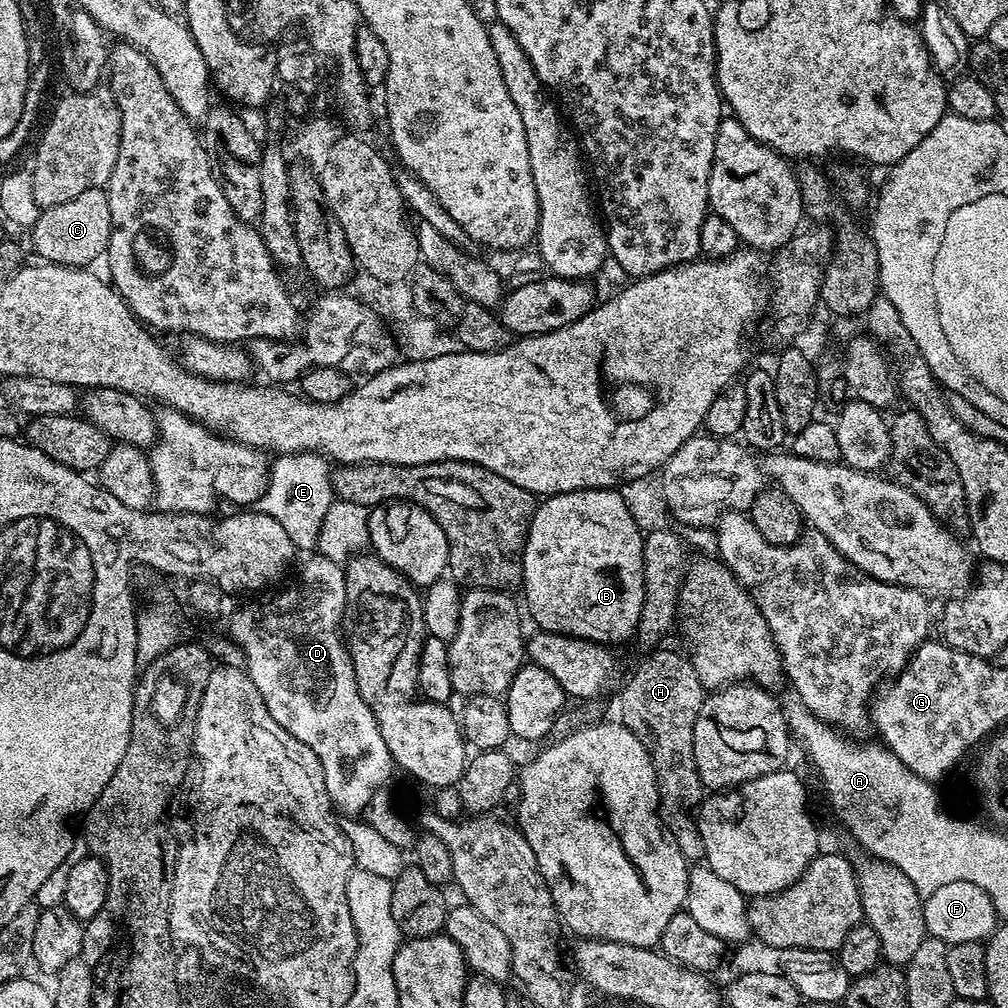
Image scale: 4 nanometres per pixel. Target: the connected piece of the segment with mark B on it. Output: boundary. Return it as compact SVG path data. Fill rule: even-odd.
M587 488L577 492L563 492L557 496L541 499L536 505L536 513L528 527L528 541L524 547L524 583L522 593L528 603L528 612L537 625L537 629L545 632L557 632L563 636L577 636L579 640L593 640L596 644L617 646L623 640L636 636L636 627L642 614L642 598L644 597L644 538L640 532L640 524L632 517L626 501L620 497L621 493L615 488Z

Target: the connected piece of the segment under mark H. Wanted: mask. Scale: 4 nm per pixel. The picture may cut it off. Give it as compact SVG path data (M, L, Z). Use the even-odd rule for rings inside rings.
M664 650L653 651L656 653L642 661L636 673L625 682L620 692L618 720L635 734L650 754L660 795L660 817L674 842L678 842L678 850L682 850L685 860L700 862L704 860L704 847L696 815L706 789L694 758L694 726L706 689L687 655L660 651Z

